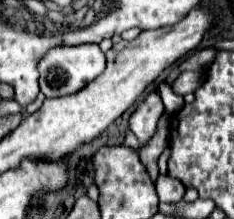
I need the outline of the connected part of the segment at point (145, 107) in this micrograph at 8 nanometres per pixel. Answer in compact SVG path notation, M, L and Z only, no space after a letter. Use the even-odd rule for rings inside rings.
M152 91L130 115L130 129L134 131L134 135L138 137L140 143L146 143L154 131L156 131L156 123L164 113L164 105L160 99L158 91Z

